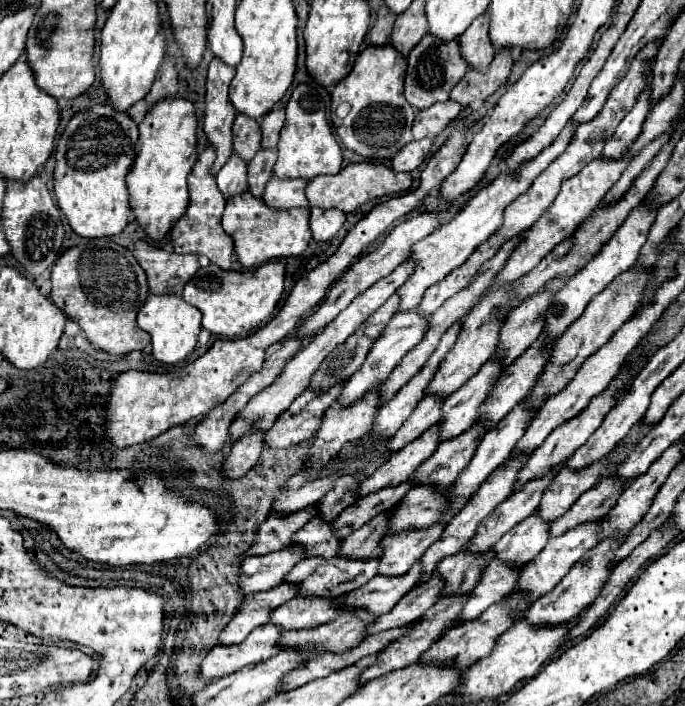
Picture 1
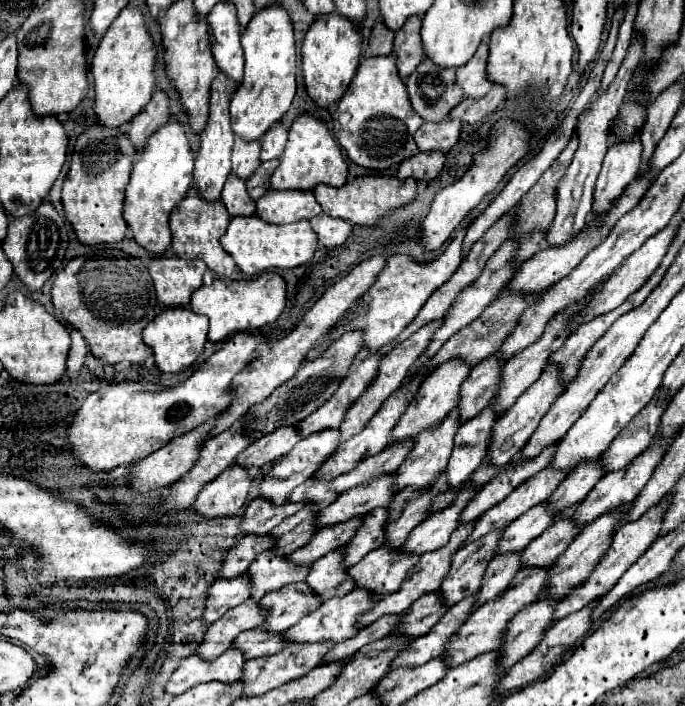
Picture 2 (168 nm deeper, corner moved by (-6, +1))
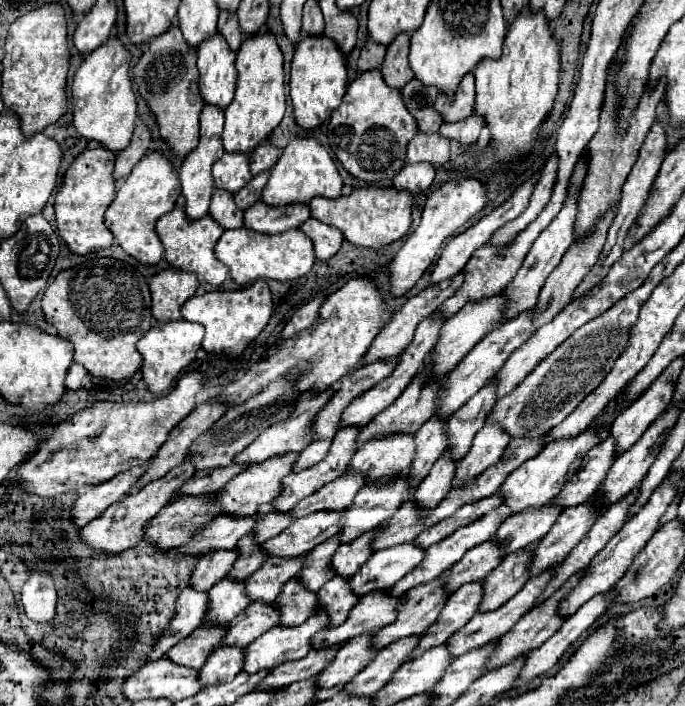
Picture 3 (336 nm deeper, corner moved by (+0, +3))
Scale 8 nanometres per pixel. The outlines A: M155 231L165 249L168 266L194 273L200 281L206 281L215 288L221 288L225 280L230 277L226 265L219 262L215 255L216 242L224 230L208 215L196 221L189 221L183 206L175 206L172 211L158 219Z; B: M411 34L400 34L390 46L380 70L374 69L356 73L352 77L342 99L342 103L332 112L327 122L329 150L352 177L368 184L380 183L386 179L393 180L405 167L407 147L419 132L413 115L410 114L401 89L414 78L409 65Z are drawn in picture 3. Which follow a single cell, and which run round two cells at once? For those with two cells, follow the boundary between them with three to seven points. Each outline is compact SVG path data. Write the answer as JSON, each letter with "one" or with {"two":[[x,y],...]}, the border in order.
{"A":"one","B":{"two":[[379,70],[381,79],[388,86],[400,90]]}}

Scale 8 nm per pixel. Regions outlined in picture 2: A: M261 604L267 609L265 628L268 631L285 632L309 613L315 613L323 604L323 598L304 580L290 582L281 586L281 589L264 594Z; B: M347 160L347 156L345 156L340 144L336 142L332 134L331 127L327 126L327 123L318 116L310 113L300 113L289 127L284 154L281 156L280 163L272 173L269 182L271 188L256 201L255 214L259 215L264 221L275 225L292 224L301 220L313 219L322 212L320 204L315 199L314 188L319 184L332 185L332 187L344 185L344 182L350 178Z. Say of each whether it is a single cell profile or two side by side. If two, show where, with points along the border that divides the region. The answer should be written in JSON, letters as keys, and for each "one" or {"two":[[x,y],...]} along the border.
{"A":"one","B":{"two":[[270,188],[291,189],[312,190]]}}

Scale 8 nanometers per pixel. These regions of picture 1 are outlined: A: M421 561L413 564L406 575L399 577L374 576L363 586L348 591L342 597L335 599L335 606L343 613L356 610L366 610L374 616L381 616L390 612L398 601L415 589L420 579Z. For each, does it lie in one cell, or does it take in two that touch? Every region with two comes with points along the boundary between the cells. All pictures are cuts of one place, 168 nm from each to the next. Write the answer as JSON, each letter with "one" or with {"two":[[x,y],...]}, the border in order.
{"A":"one"}

